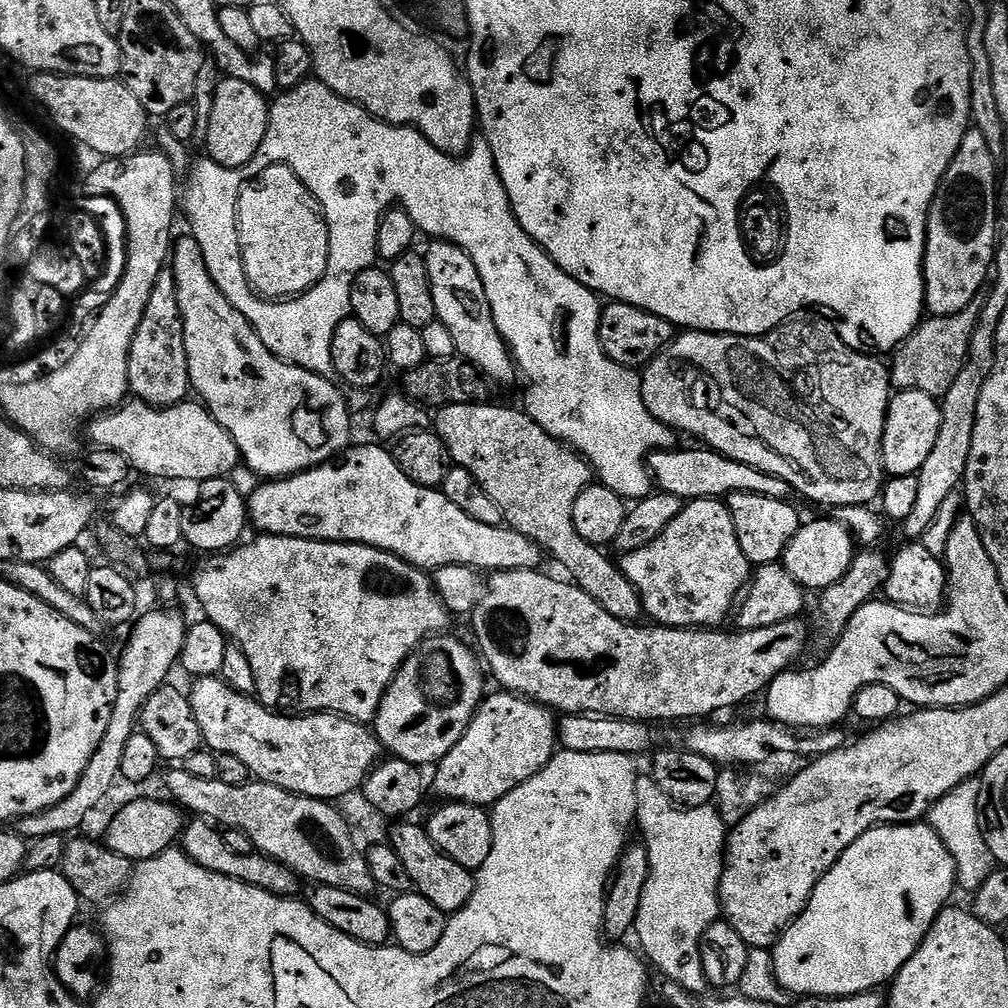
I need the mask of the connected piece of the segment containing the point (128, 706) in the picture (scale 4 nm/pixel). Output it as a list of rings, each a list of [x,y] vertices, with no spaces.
[[[176,610],[164,611],[168,612],[148,612],[145,616],[143,613],[131,625],[132,637],[125,642],[124,653],[119,653],[118,656],[118,694],[110,726],[106,728],[106,734],[98,744],[98,750],[88,763],[78,786],[67,798],[58,802],[55,808],[47,808],[33,816],[19,817],[18,831],[25,840],[31,842],[43,836],[67,837],[75,833],[85,821],[85,815],[105,797],[110,786],[120,779],[122,757],[130,738],[138,731],[140,712],[149,698],[160,688],[165,687],[167,680],[164,679],[171,674],[172,667],[174,669],[177,667],[190,627],[189,621],[184,621],[178,613],[172,612]]]

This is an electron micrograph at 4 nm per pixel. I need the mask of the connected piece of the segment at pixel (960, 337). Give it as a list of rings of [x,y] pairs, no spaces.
[[[977,298],[970,302],[970,306],[966,306],[966,310],[958,310],[958,314],[928,316],[920,323],[891,357],[891,387],[902,392],[918,390],[922,394],[944,397],[966,362],[970,350],[970,334],[974,334],[974,326],[978,322],[978,314],[982,314],[983,305],[983,299]]]

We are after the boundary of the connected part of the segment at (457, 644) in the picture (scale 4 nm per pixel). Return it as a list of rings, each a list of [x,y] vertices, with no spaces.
[[[440,634],[425,640],[408,657],[408,661],[400,667],[400,671],[392,679],[392,684],[382,698],[380,709],[376,712],[374,731],[380,739],[381,749],[395,759],[405,760],[417,766],[439,764],[443,756],[454,750],[458,738],[466,734],[468,723],[474,718],[476,709],[480,707],[480,701],[486,695],[484,689],[486,672],[482,667],[481,657],[471,647],[468,649],[462,641],[448,635]]]

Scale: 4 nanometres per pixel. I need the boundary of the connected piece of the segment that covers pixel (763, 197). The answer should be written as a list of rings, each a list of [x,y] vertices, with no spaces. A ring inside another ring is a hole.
[[[768,176],[752,180],[740,192],[740,200],[736,200],[736,240],[740,240],[740,248],[744,248],[744,256],[756,272],[768,272],[768,268],[784,261],[788,240],[792,240],[792,212],[788,212],[788,200],[784,200],[780,184],[772,184]]]

